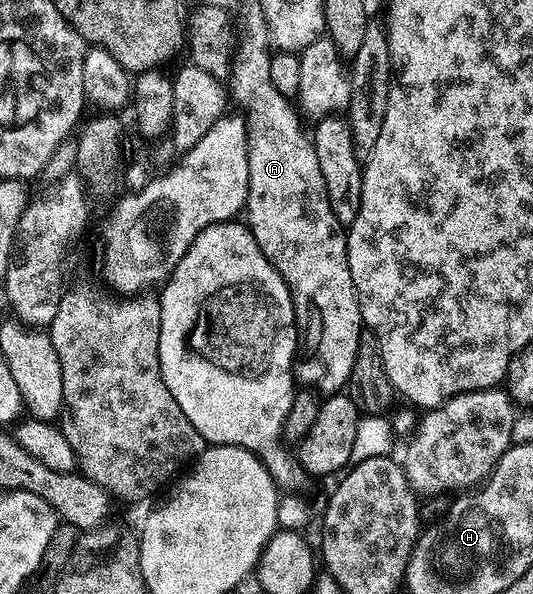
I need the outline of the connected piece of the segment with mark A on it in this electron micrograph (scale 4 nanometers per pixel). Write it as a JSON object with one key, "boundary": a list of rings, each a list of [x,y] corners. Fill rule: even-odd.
{"boundary":[[[255,19],[246,25],[246,30],[242,34],[238,33],[236,44],[230,62],[230,75],[228,78],[228,93],[234,101],[239,105],[241,116],[246,122],[246,154],[248,155],[248,199],[244,210],[244,221],[248,226],[250,233],[256,239],[256,243],[260,247],[260,251],[264,251],[264,255],[268,259],[268,263],[272,263],[272,267],[276,267],[276,271],[284,279],[284,283],[290,292],[292,307],[294,308],[294,322],[298,325],[298,351],[294,362],[294,379],[299,386],[309,387],[311,390],[317,391],[322,395],[333,395],[347,388],[350,376],[352,375],[352,363],[356,363],[356,351],[358,350],[358,340],[364,331],[362,316],[360,315],[360,307],[358,306],[358,296],[354,290],[352,283],[352,271],[348,267],[348,255],[346,254],[346,233],[344,226],[336,219],[336,215],[332,215],[332,207],[328,203],[328,191],[324,187],[324,175],[320,175],[320,162],[316,160],[316,151],[314,150],[314,142],[302,130],[300,122],[300,113],[292,104],[291,98],[280,95],[280,91],[276,91],[276,87],[272,87],[272,78],[268,72],[268,63],[272,52],[272,42],[264,28],[261,20]]]}

